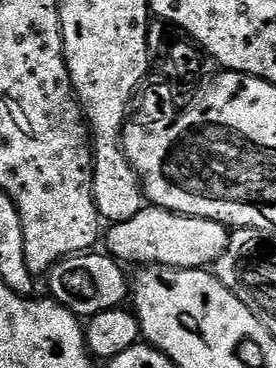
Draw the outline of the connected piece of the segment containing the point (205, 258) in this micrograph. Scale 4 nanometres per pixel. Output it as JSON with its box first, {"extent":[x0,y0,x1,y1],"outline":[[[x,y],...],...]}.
{"extent":[104,206,230,269],"outline":[[[153,206],[143,207],[142,212],[128,218],[128,222],[110,224],[108,230],[110,233],[104,236],[105,251],[115,260],[133,266],[205,269],[217,262],[230,241],[230,232],[218,220],[182,216]]]}

